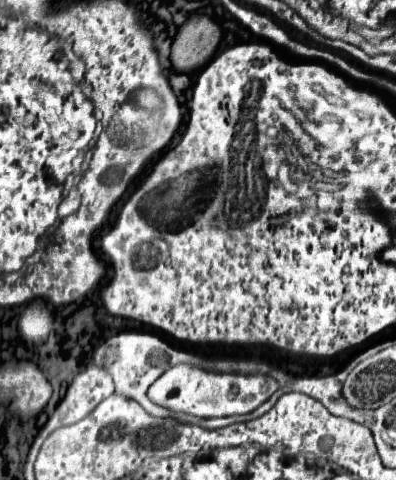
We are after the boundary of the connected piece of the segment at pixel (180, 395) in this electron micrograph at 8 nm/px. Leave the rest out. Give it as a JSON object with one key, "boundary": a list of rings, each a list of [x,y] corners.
{"boundary":[[[176,365],[160,375],[154,385],[148,389],[148,399],[160,407],[166,407],[176,413],[194,415],[200,419],[210,417],[228,417],[228,415],[244,415],[262,405],[274,391],[278,383],[270,377],[262,375],[216,375],[202,371],[192,365]]]}

